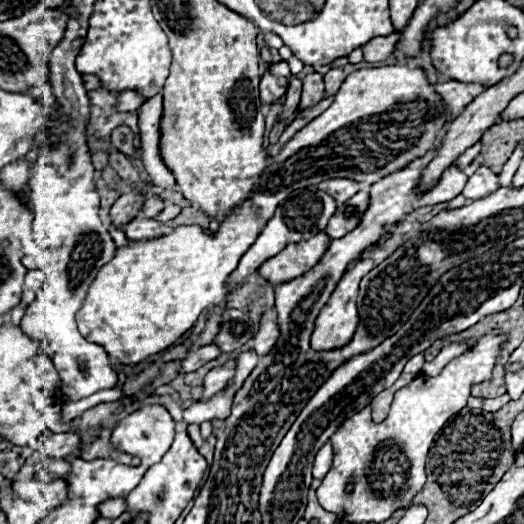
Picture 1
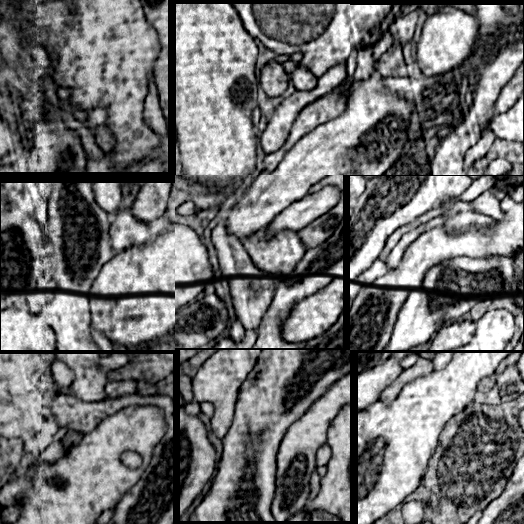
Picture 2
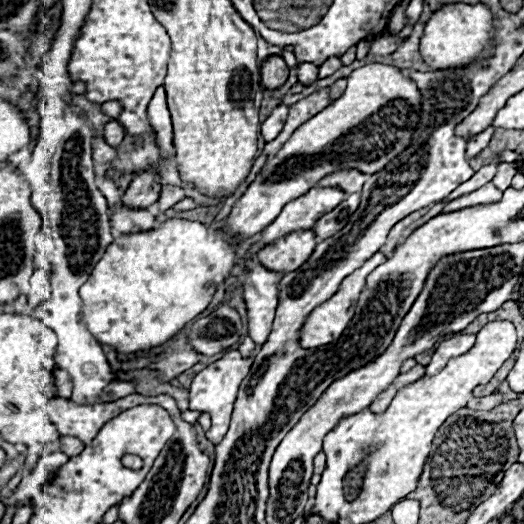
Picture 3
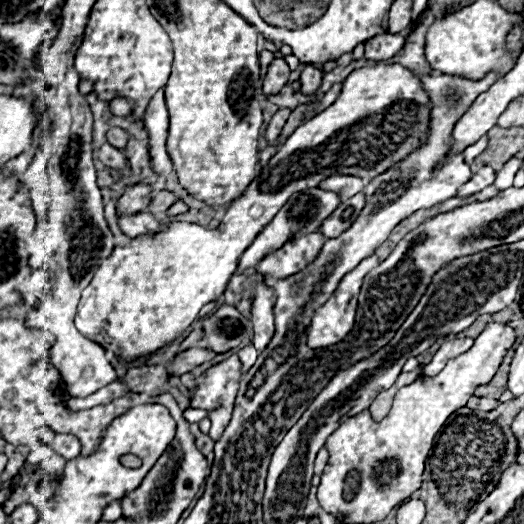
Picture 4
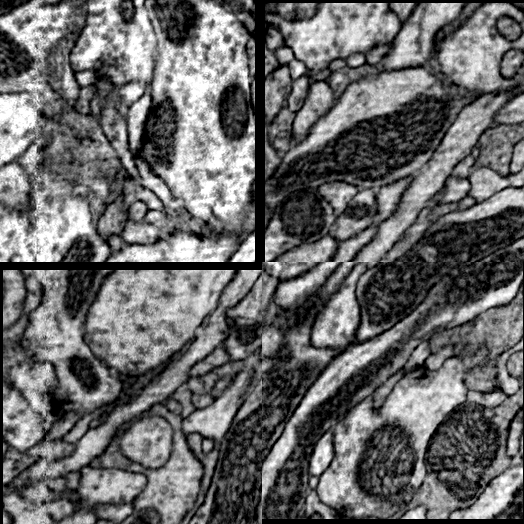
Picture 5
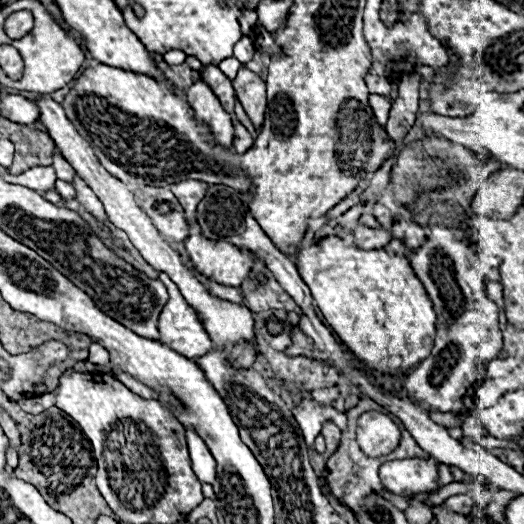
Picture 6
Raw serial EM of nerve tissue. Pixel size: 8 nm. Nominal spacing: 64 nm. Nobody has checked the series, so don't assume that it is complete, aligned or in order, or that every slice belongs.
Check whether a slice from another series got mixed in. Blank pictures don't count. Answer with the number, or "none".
none

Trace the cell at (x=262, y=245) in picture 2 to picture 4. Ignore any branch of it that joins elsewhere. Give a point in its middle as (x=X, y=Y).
(x=296, y=256)

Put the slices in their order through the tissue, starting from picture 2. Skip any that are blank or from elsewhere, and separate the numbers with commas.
2, 3, 4, 1, 5, 6

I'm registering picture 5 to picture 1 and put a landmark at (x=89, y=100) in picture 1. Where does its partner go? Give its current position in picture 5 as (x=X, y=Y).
(x=82, y=100)

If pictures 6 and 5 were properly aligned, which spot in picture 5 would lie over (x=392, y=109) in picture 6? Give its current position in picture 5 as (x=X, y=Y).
(x=124, y=109)

